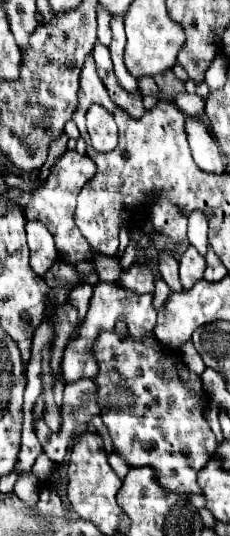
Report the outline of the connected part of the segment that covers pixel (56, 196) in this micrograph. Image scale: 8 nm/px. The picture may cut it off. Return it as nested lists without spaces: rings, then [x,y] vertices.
[[[66,152],[52,168],[52,174],[48,176],[48,180],[32,192],[32,196],[36,196],[34,208],[26,206],[26,218],[28,220],[40,220],[48,226],[48,230],[54,236],[56,248],[72,262],[88,260],[93,253],[92,247],[87,240],[82,237],[76,222],[74,222],[74,206],[76,206],[76,196],[80,194],[82,186],[92,180],[92,176],[96,174],[96,166],[94,160],[88,156],[80,156],[78,152]]]

